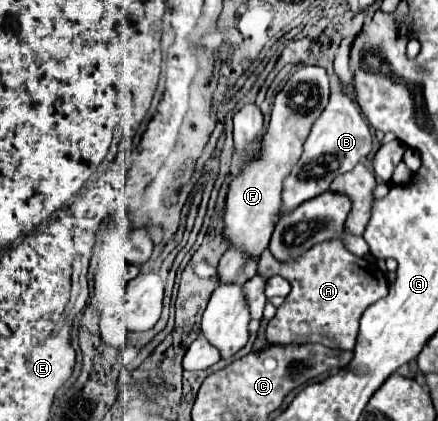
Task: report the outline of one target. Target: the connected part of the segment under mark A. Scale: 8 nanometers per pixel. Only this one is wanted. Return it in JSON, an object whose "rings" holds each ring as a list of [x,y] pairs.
{"rings":[[[340,237],[330,239],[326,243],[314,245],[310,251],[306,251],[302,257],[290,263],[280,263],[272,257],[272,253],[266,249],[260,257],[260,275],[282,275],[286,281],[290,281],[292,291],[284,301],[284,307],[280,307],[270,319],[266,329],[266,339],[274,345],[286,345],[286,343],[324,343],[326,347],[338,347],[338,349],[354,349],[356,335],[358,335],[358,321],[364,313],[364,309],[378,299],[388,295],[388,281],[386,275],[378,269],[376,263],[360,259],[352,255]]]}

